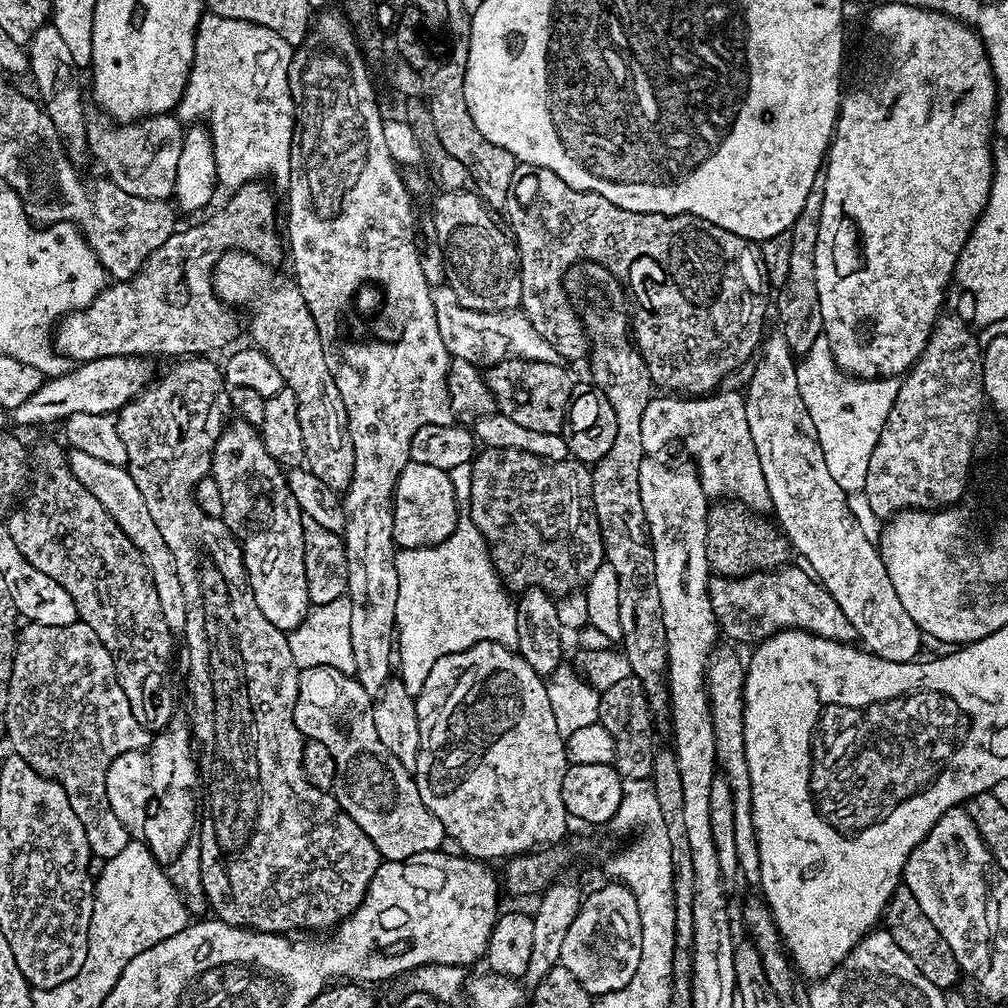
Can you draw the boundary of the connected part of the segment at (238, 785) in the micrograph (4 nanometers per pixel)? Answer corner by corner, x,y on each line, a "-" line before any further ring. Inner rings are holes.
184,358
169,370
165,376
157,375
152,383
140,392
135,398
120,409
116,416
118,434
122,434
122,443
126,446
127,469
131,478
137,483
138,490
145,499
146,507
149,509
150,518
161,531
162,538
166,541
166,546
170,548
174,556
174,564
178,571
178,582
181,583
186,601
187,620
196,620
194,626
200,628
202,612
206,620
206,628
211,633
212,643
212,670
213,679
216,682
214,691
214,723
216,748
214,761
212,764
212,785
208,788
208,818
201,819
198,828
198,841
196,847
199,849
200,877
202,878
205,901
215,919
233,924
239,928
252,928
255,932
278,932
281,934
296,934
299,928
328,928
332,930
339,925
340,921
347,920
360,903
364,901
364,896
368,892
370,882
382,863
380,851
374,846
374,842
346,814
340,809
340,803
336,801
335,795
331,791
323,788
316,788
307,778
304,777
304,767
302,766
302,754
306,743
305,737
300,735
294,722
294,706
298,698
298,682
300,681
301,669
297,668
294,662
294,654
288,645
288,637
285,632
268,621
266,614
258,610
258,602
254,600
254,592
249,585
248,571
245,569
244,552
237,542
232,531
223,522
221,517
205,514
201,507
197,506
195,500
195,488
202,477
209,475
212,471
212,452
219,436
223,434
226,425
229,423
230,407
228,401
229,385
224,379
224,373
219,363
215,364
212,358

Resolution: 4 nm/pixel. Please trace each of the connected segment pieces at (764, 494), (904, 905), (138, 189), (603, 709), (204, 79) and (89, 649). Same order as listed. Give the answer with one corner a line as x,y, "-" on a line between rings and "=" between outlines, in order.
720,390
703,398
685,398
680,394
655,395
642,414
641,437
643,450
650,456
659,455
667,444
675,440
684,440
685,446
696,455
695,467
700,485
709,498
731,498
753,510
764,510
760,508
767,509
771,505
766,474
762,474
762,462
758,462
754,438
750,438
744,396
739,391
=
903,886
896,889
888,908
884,911
882,924
890,938
894,938
894,942
904,953
910,954
914,966
918,966
918,970
922,970
924,977
930,978
934,986
949,990
960,984
958,983
962,980
960,963
958,958
954,958
954,950
950,950
950,942
946,942
942,934
938,934
938,926
934,926
934,922
926,918
922,906
918,906
918,898
914,898
910,889
=
175,115
145,116
135,122
120,122
111,116
89,119
88,152
104,167
103,175
126,194
147,200
168,200
176,186
178,154
182,154
185,125
=
634,675
620,679
610,690
600,693
600,717
598,721
614,738
614,758
612,764
620,777
642,779
652,771
652,755
656,753
657,741
652,741
652,723
654,717
644,683
=
205,14
200,19
194,62
188,75
188,85
184,88
184,96
178,105
178,116
184,122
206,122
208,131
212,133
216,179
223,187
225,184
228,190
268,178
268,175
277,176
280,182
288,179
296,119
296,107
288,81
293,51
293,45
286,43
266,26
211,14
=
82,622
70,626
42,626
41,624
25,623
18,632
16,657
8,687
8,705
2,713
2,720
8,723
8,740
12,743
11,751
15,755
21,756
38,774
51,780
57,780
62,786
62,790
66,790
66,798
70,798
70,806
74,806
74,814
78,814
78,822
82,822
82,830
86,830
86,842
93,857
106,861
114,858
114,854
122,854
122,850
128,845
130,833
124,829
122,822
118,822
114,810
110,810
110,802
106,794
106,774
110,770
114,758
127,752
139,752
147,748
152,743
153,733
147,732
138,722
138,718
134,718
134,710
130,710
130,702
116,677
116,667
112,661
112,655
106,650
106,646
102,646
98,634
94,634
94,630

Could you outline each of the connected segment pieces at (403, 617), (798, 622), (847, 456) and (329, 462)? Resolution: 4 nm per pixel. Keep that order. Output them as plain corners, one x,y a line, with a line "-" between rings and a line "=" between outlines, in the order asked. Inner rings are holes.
461,515
450,538
446,538
441,544
432,544
429,548
399,549
396,553
396,565
398,606
395,635
398,637
398,676
411,696
415,698
420,695
426,677
430,670
434,670
434,662
438,662
438,658
446,654
461,652
482,642
494,642
507,648
515,645
518,638
516,604
496,573
492,555
488,553
488,544
478,526
474,526
471,516
=
781,566
731,578
713,575
708,581
708,593
719,631
737,640
732,641
737,645
749,646
785,628
801,628
803,632
813,632
816,636
841,642
855,641
856,631
854,626
850,626
850,618
842,614
842,606
834,602
834,598
811,571
792,567
=
822,334
806,355
799,357
796,373
802,402
806,402
810,418
814,418
822,458
826,458
826,467
834,482
838,482
844,492
862,492
866,469
870,467
870,454
874,454
874,446
878,446
878,438
886,426
894,398
898,398
901,381
896,378
857,378
848,375
836,365
830,342
=
229,251
222,254
213,270
213,290
222,303
233,309
248,308
252,321
246,324
246,328
252,331
251,343
261,348
270,362
278,366
278,374
282,374
285,385
294,398
298,398
298,423
302,426
306,467
340,494
348,489
354,478
354,442
350,438
346,406
342,402
342,394
338,394
338,382
334,382
334,374
330,374
330,366
326,366
324,338
318,334
318,326
310,314
310,306
306,306
306,298
302,298
291,279
279,278
274,272
277,271
252,253

